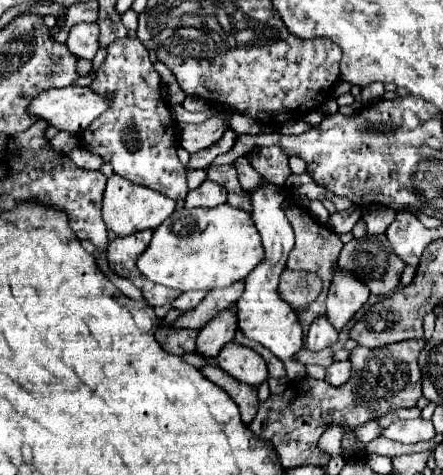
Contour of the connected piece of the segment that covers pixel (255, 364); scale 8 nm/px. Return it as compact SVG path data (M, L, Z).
M227 343L227 347L223 347L219 353L219 367L251 387L259 387L263 381L267 381L267 365L261 355L237 343Z

